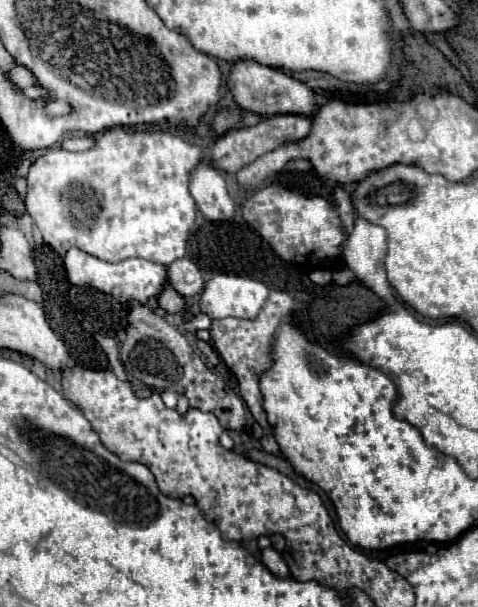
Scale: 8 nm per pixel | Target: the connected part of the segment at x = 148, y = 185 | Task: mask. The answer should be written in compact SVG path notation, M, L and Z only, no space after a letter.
M278 114L278 116L272 116L272 118L264 118L260 120L256 126L250 126L250 128L240 128L240 130L234 130L226 136L220 136L214 144L210 146L194 146L194 144L188 144L184 142L182 138L174 136L174 134L168 134L168 132L132 132L128 134L124 128L112 128L112 130L106 130L102 136L96 138L96 144L86 150L86 152L68 152L68 150L48 150L44 156L40 156L32 166L30 166L30 172L28 172L28 198L26 198L26 210L28 214L34 218L36 226L40 228L42 236L44 236L44 242L50 244L60 256L64 256L72 246L100 258L100 260L108 260L108 262L120 262L120 260L126 260L126 258L144 258L144 260L150 260L150 262L158 262L158 264L172 264L174 260L178 258L186 258L188 256L188 238L192 234L192 228L194 228L194 216L196 216L196 202L194 198L190 196L190 190L188 190L188 182L190 182L190 172L196 168L196 164L200 160L204 162L212 162L212 166L220 168L220 170L226 170L226 172L238 172L240 168L248 166L250 162L254 162L258 156L286 144L286 142L298 142L302 138L306 138L306 134L310 132L312 128L312 118L304 118L304 116L294 116L294 114Z

